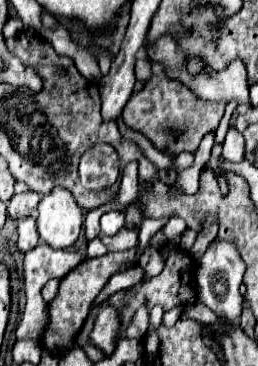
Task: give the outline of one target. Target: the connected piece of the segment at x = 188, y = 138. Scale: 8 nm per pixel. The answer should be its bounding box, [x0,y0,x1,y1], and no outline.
[122,72,226,154]

